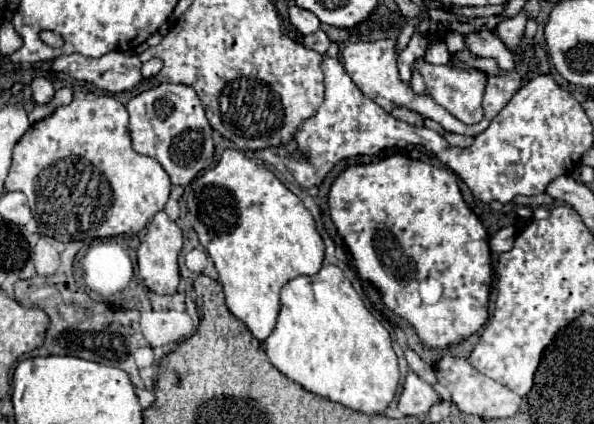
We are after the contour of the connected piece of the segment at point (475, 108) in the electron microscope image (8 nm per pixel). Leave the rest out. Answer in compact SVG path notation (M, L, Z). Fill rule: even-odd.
M421 58L415 60L415 66L419 68L425 84L427 84L427 92L433 96L433 100L437 104L441 104L445 110L449 110L455 118L459 118L463 124L477 124L483 120L483 108L481 108L481 98L483 98L483 90L485 90L485 72L479 70L461 70L457 66L453 66L451 62L435 66L435 64L425 64Z

